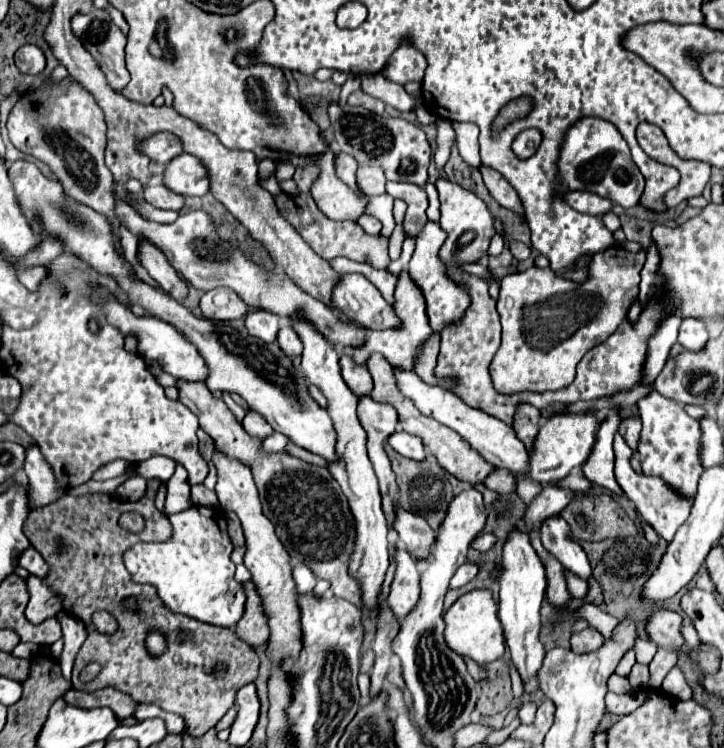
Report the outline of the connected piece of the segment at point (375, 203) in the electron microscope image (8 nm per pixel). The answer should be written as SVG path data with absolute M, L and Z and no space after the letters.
M389 194L373 196L369 200L369 206L367 206L367 212L373 214L373 216L377 216L381 220L381 224L383 224L381 234L385 234L385 236L391 236L391 232L395 228L393 212L391 210L393 210L393 196L389 196Z

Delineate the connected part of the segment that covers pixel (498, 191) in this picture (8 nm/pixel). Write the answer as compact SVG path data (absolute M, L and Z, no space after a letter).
M479 166L479 170L481 170L483 180L485 180L485 186L487 186L489 192L493 194L493 198L495 198L501 206L511 208L511 210L517 210L519 216L525 218L523 208L519 208L519 204L517 204L517 202L521 202L519 196L517 196L517 190L515 190L497 170L491 170L491 168L487 168L487 166Z

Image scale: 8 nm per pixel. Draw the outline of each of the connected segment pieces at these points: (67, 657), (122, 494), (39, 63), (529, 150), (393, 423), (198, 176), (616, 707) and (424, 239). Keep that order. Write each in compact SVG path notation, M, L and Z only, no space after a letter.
M61 610L57 614L57 620L61 622L63 640L65 640L65 648L63 648L61 656L59 656L59 666L63 670L63 676L69 680L71 678L71 668L73 668L73 662L75 662L75 656L77 656L81 644L85 642L87 632L85 632L85 626L81 624L81 620L77 620L77 616L73 616L71 612Z
M133 476L133 478L129 478L127 482L123 482L117 488L115 496L121 498L121 500L127 500L127 502L135 502L135 500L139 500L145 494L146 488L147 479L141 478L141 476Z
M25 44L15 52L15 64L23 74L39 74L45 68L45 56L39 46Z
M525 130L513 142L513 152L517 156L531 156L539 148L539 142L541 142L541 132L539 130Z
M361 396L357 414L359 414L361 426L367 432L367 450L369 450L369 460L373 464L373 470L379 478L379 490L383 496L383 512L389 520L393 520L393 512L397 512L395 504L399 498L397 496L399 488L397 488L387 452L383 448L383 442L397 428L397 412L391 404L375 402L371 396Z
M181 154L163 170L163 184L181 196L205 196L211 188L209 172L193 154Z
M645 690L623 694L623 696L609 692L607 698L605 698L607 712L613 712L613 714L629 714L629 712L637 710L645 700L647 700L647 692Z
M429 222L423 228L423 232L417 236L417 248L415 248L411 264L409 264L409 276L419 286L419 290L423 292L423 296L427 300L427 316L429 316L429 322L431 322L431 328L435 334L441 334L441 330L449 324L457 324L461 320L461 316L465 316L465 310L471 304L469 290L463 284L457 284L449 276L445 264L441 264L439 248L443 246L445 238L447 238L447 234L441 230L441 226L435 222Z

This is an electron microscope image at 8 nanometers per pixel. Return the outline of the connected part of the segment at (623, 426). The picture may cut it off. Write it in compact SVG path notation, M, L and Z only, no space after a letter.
M627 418L621 420L619 424L619 434L623 436L623 440L629 444L629 448L633 452L637 452L637 440L641 436L641 420L639 418Z

